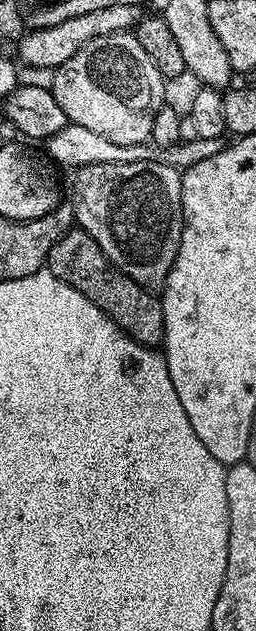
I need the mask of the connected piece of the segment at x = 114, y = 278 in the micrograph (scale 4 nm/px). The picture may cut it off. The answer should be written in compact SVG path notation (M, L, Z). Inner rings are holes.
M68 231L51 249L47 270L59 277L59 281L71 285L71 289L83 293L87 301L94 303L114 325L120 327L136 343L153 349L164 340L165 318L160 298L150 288L141 287L131 281L131 277L117 270L86 231Z

